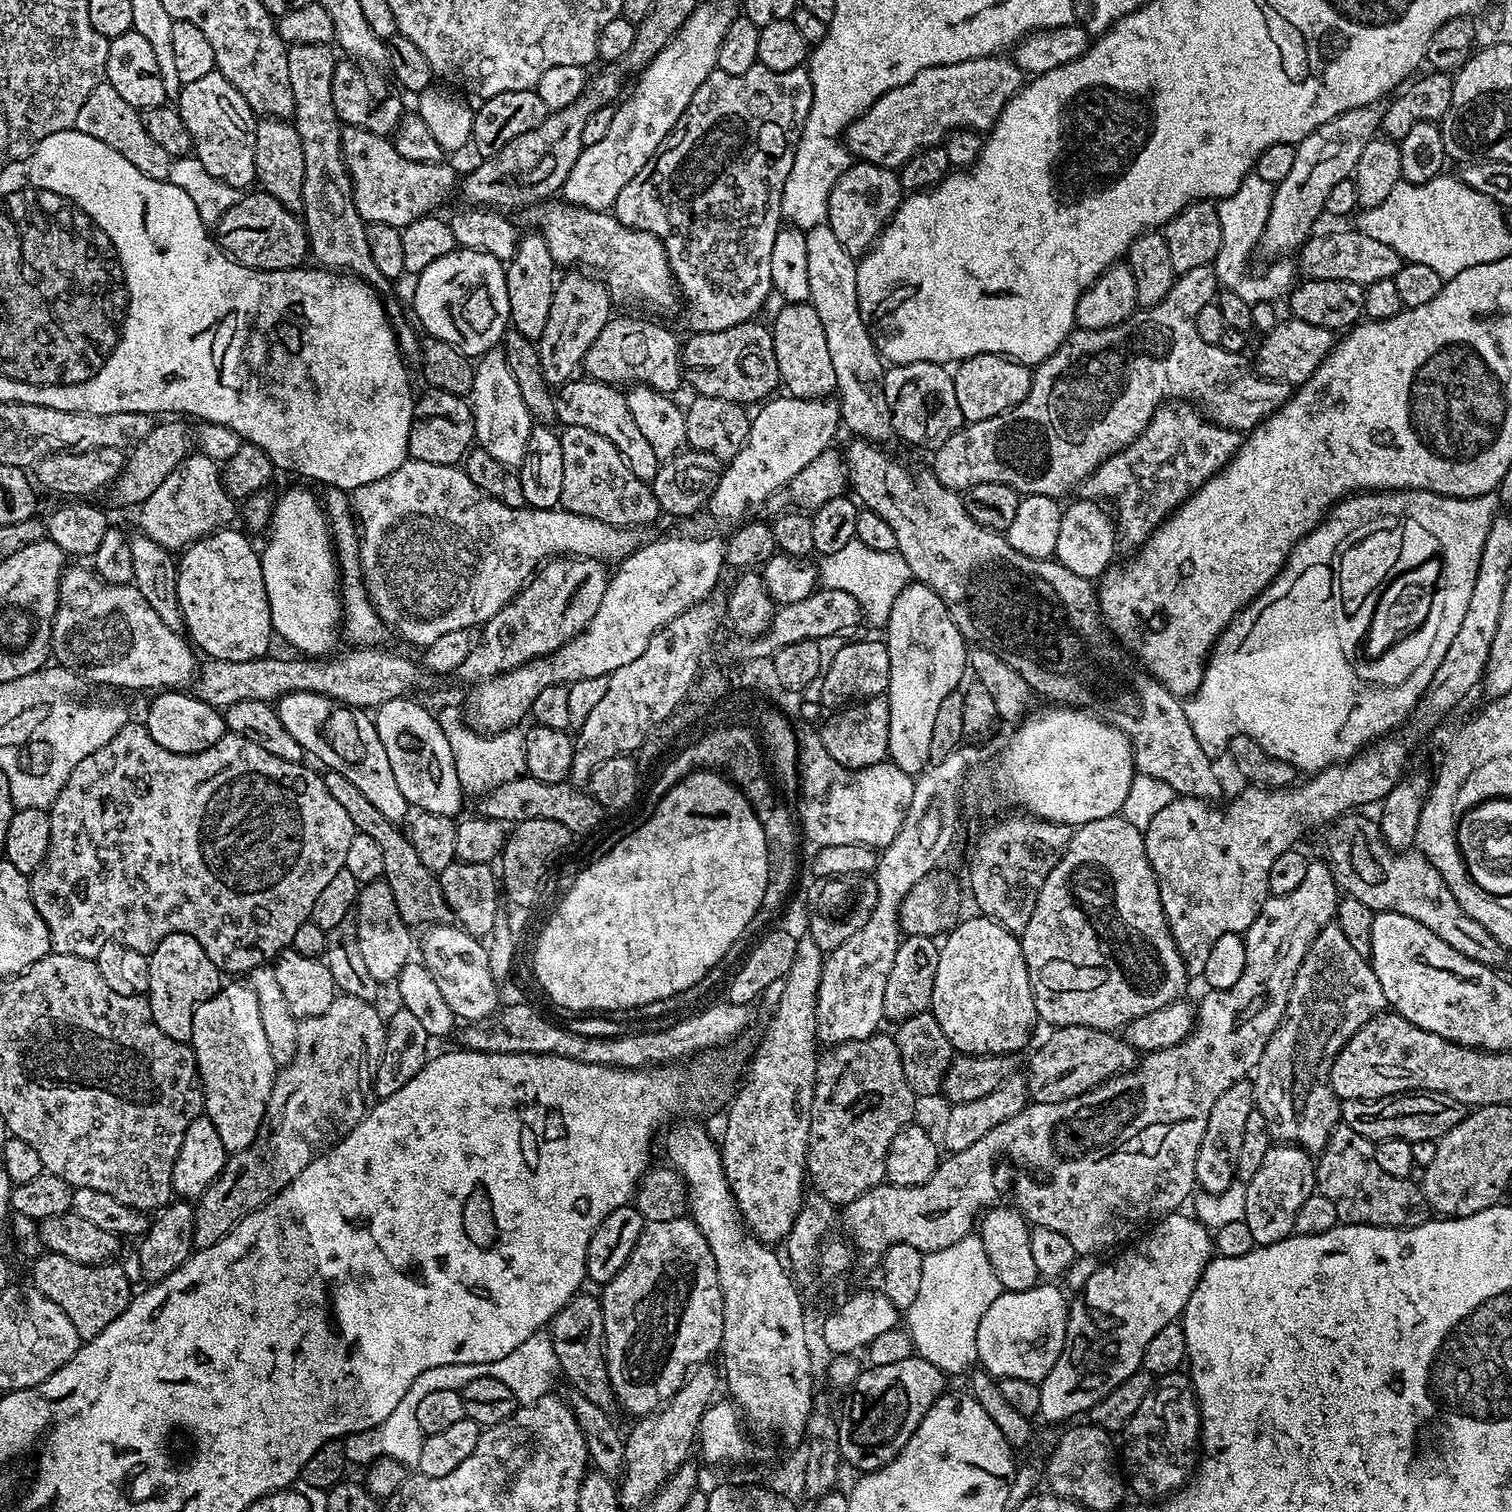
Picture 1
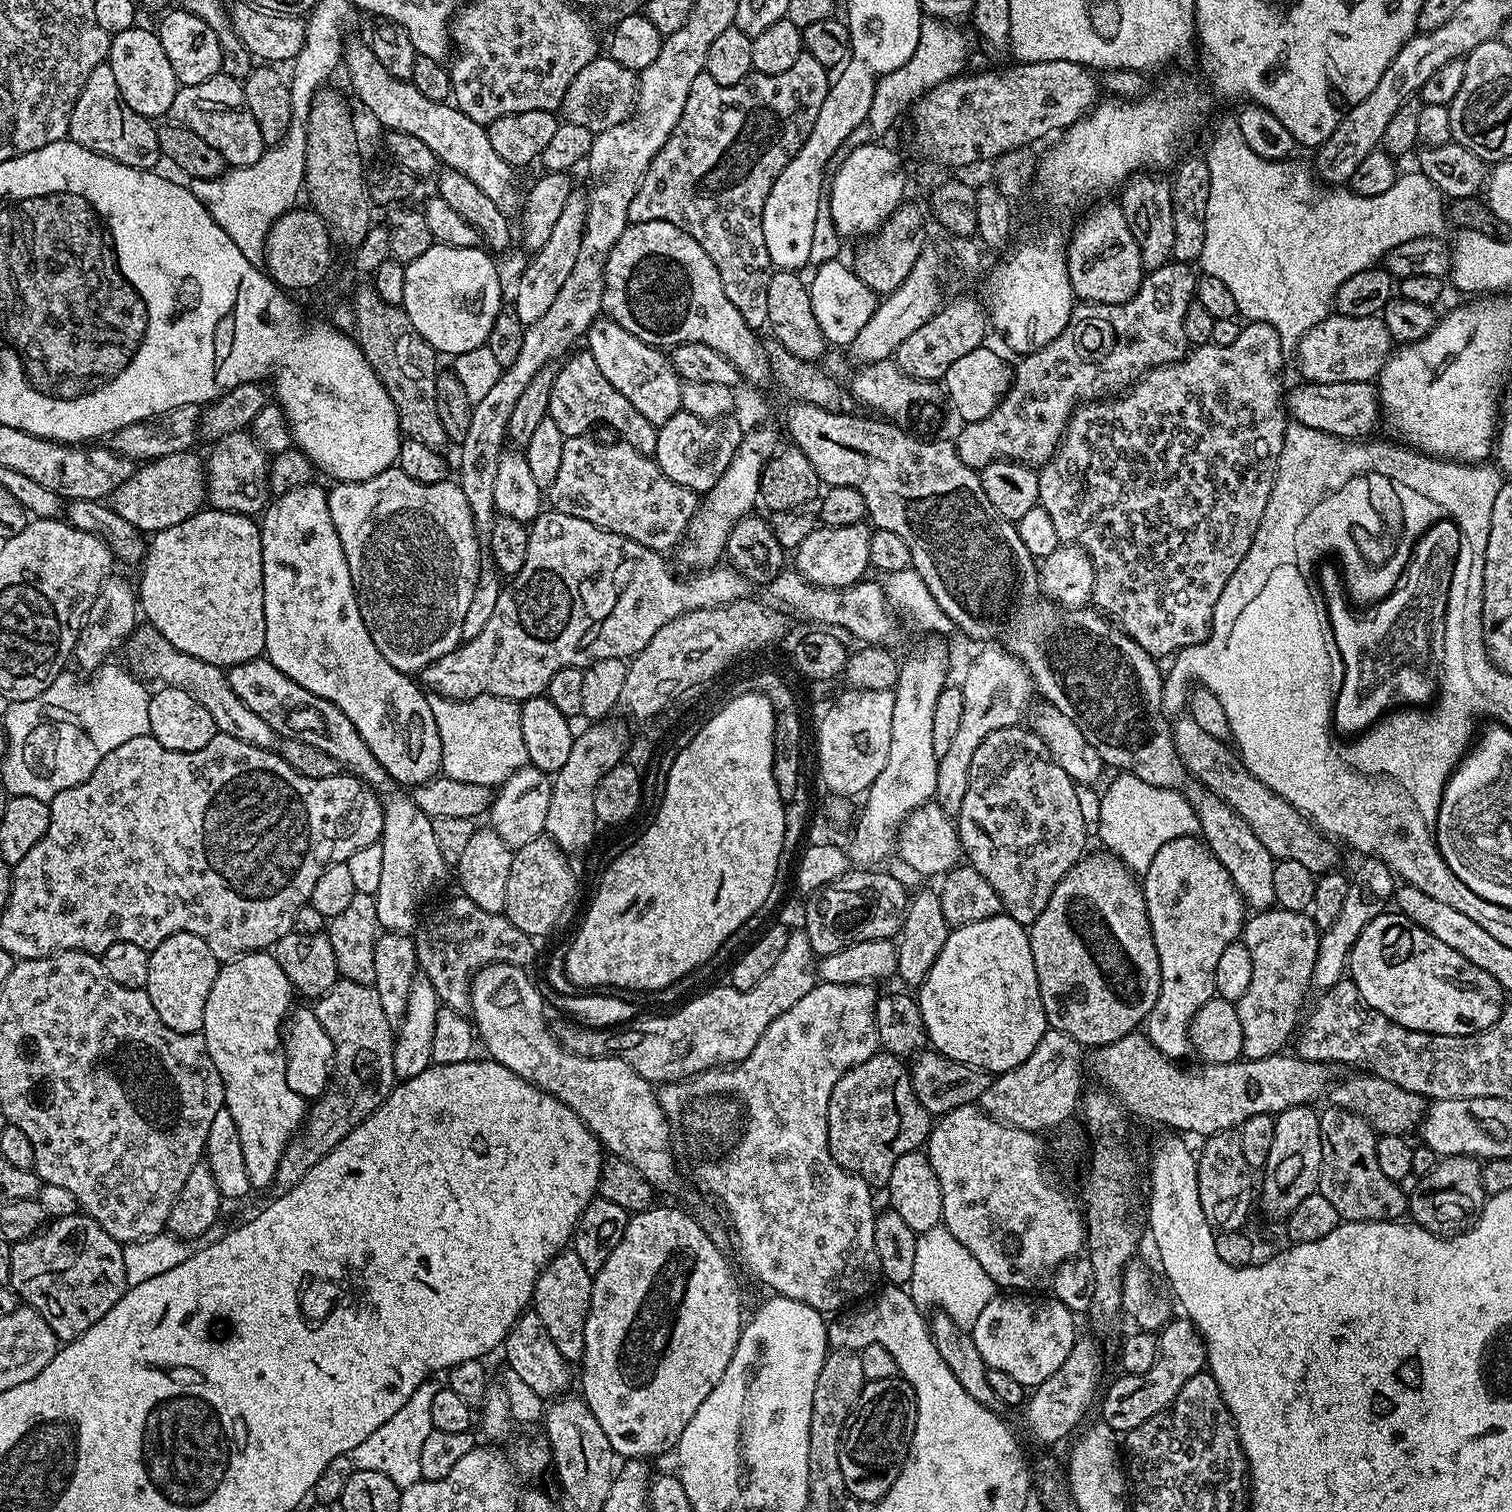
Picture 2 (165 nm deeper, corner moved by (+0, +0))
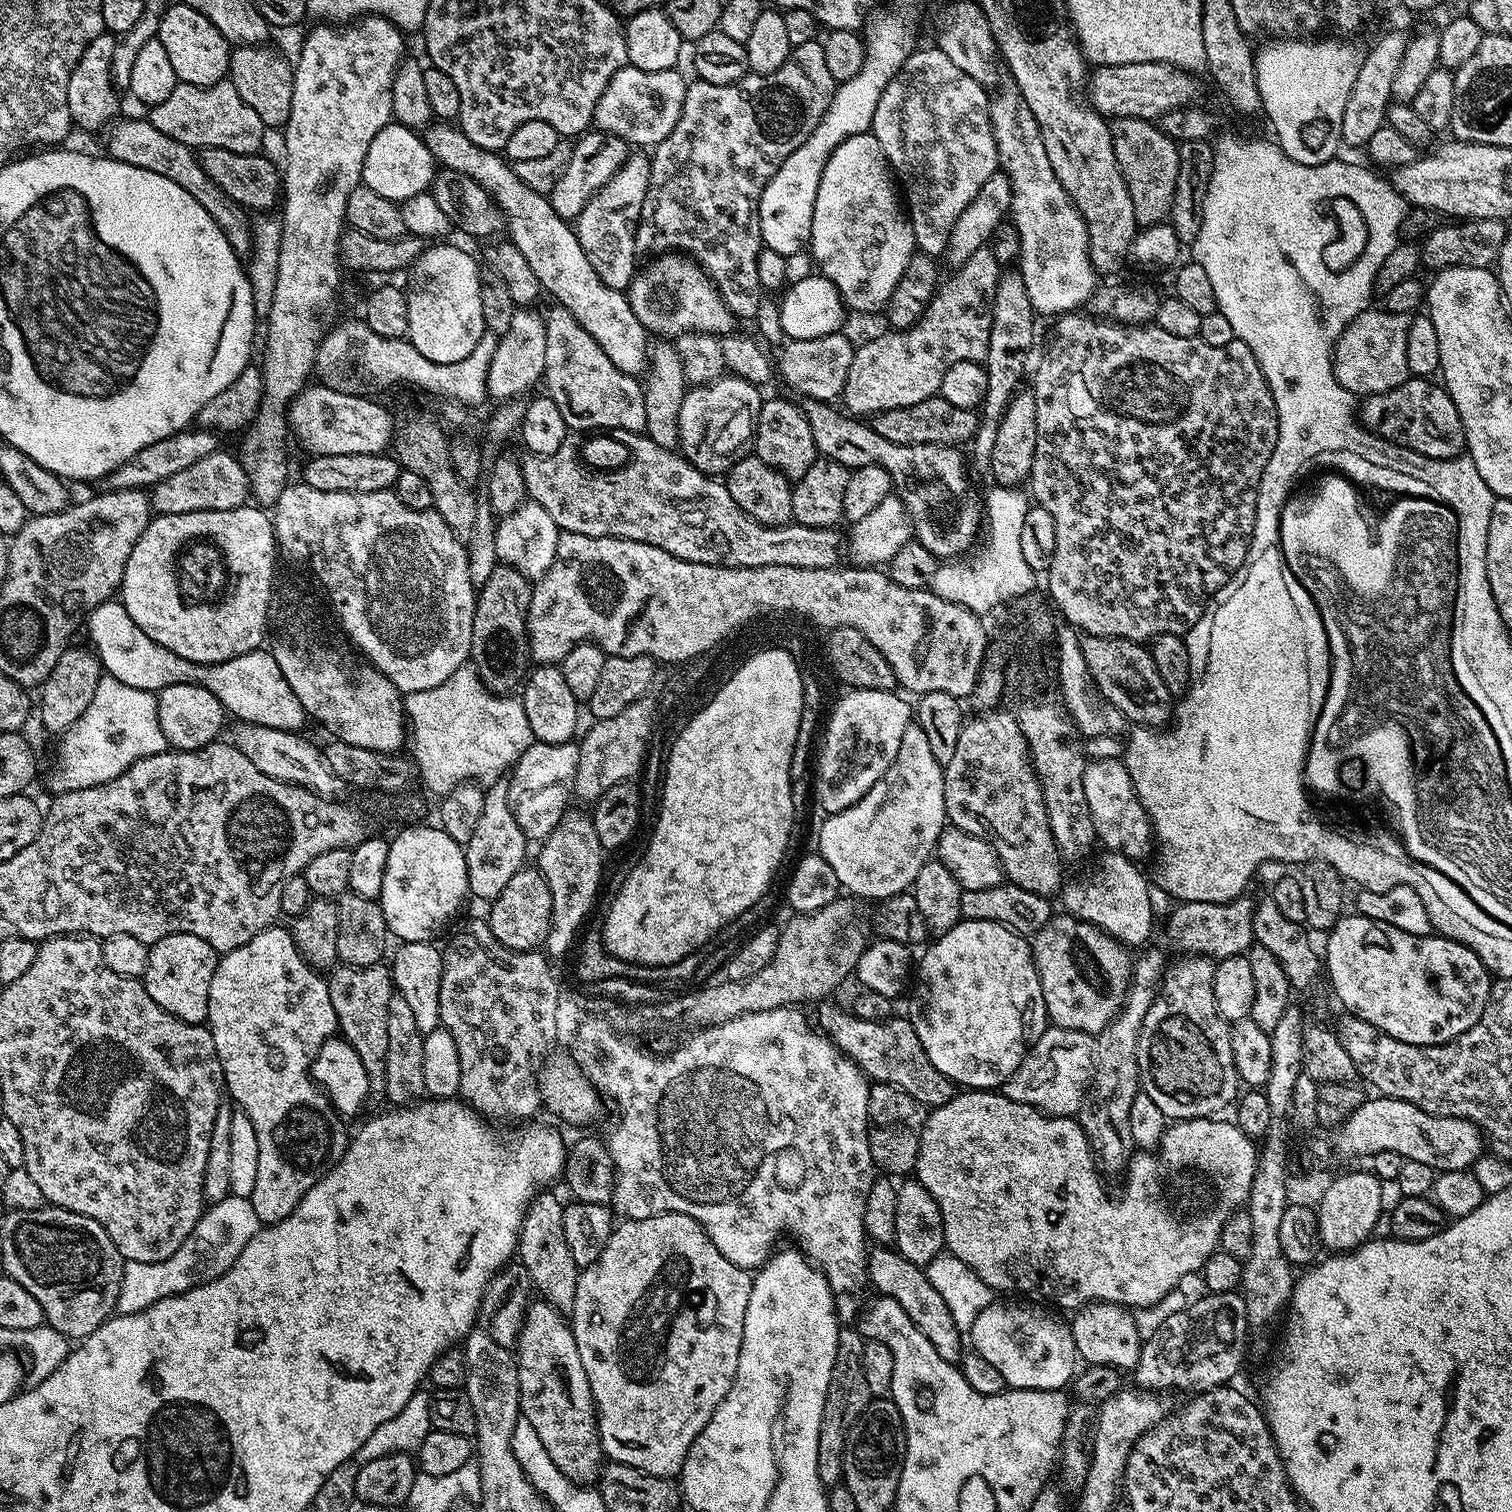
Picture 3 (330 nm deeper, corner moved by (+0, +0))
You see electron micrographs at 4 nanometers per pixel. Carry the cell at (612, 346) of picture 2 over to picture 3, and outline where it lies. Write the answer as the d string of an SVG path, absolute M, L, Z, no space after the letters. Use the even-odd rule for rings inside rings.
M433 123L422 137L440 168L449 168L474 178L474 182L494 198L504 214L509 239L518 246L518 250L522 250L526 262L530 262L541 289L547 295L549 292L559 307L570 310L570 314L578 318L582 330L586 330L586 334L606 350L606 358L610 358L618 370L639 377L648 367L650 334L642 322L638 322L638 314L634 314L627 295L606 286L606 282L598 278L594 266L590 266L590 258L586 258L586 250L582 250L578 242L575 227L554 214L551 199L543 192L530 190L500 152L474 146L474 142L470 142L455 123Z

